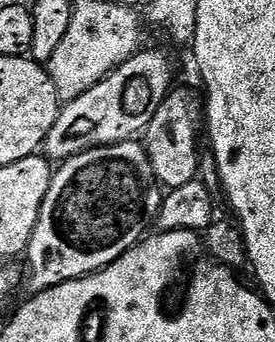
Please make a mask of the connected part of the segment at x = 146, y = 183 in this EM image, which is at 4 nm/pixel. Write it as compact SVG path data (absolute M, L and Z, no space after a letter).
M135 138L104 148L90 148L88 152L62 161L54 169L49 194L45 194L39 221L25 253L27 268L31 271L27 280L28 293L44 292L53 286L87 276L90 272L100 272L121 258L121 254L148 235L147 227L151 228L156 223L164 195L164 189L156 181L146 143Z

